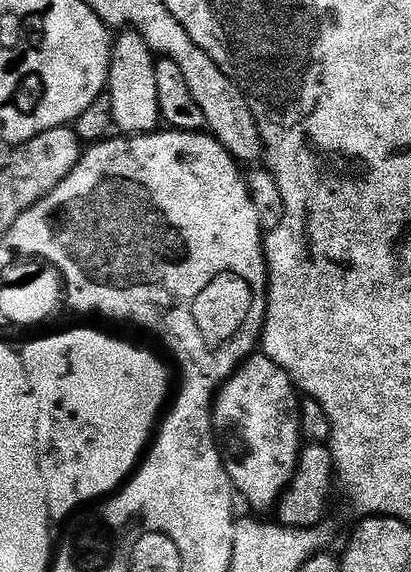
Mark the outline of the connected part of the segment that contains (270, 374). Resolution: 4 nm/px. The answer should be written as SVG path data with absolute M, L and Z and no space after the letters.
M254 355L244 365L238 367L217 390L211 406L211 416L213 432L219 442L225 470L240 500L242 497L253 509L272 510L281 500L282 493L289 488L293 472L297 469L297 459L301 456L303 448L299 397L293 382L270 357Z

